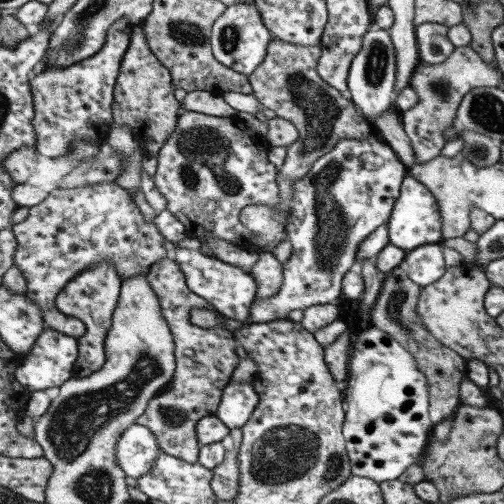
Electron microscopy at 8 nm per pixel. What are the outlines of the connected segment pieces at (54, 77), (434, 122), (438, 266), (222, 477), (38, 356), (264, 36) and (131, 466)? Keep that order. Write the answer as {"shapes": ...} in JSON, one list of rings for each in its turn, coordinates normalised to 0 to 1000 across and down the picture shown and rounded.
{"shapes":[[[[238,36],[224,44],[206,75],[200,95],[179,113],[159,119],[137,133],[85,133],[62,147],[56,165],[63,188],[63,212],[67,218],[62,250],[69,264],[67,292],[85,310],[111,315],[139,304],[153,280],[185,280],[194,292],[206,282],[206,274],[230,246],[222,246],[220,204],[224,204],[224,175],[230,151],[236,143],[238,123],[258,81],[262,67],[260,48],[250,38]]],[[[901,93],[877,121],[829,125],[815,145],[810,171],[827,188],[827,206],[792,222],[798,256],[810,270],[821,325],[835,325],[863,313],[885,284],[877,262],[897,246],[903,220],[919,190],[935,175],[990,175],[996,147],[988,133],[970,131],[935,93]]],[[[841,484],[808,498],[790,530],[806,540],[815,560],[833,569],[861,562],[885,534],[875,484]]],[[[460,849],[452,863],[462,871],[460,891],[454,899],[444,901],[442,915],[427,925],[427,931],[419,933],[423,946],[419,946],[417,966],[435,996],[462,994],[474,968],[468,905],[480,861],[476,849]]],[[[85,651],[69,673],[62,694],[48,710],[42,710],[38,726],[28,734],[30,754],[58,778],[85,776],[89,770],[105,770],[105,766],[119,768],[129,754],[143,748],[143,730],[153,704],[149,669]]],[[[498,8],[450,10],[421,50],[417,97],[427,119],[460,141],[494,151],[520,125],[530,103],[530,85],[540,77],[516,40],[512,20]]],[[[264,839],[244,853],[228,881],[228,923],[250,944],[272,950],[300,933],[308,909],[319,901],[304,861],[286,845]]]]}

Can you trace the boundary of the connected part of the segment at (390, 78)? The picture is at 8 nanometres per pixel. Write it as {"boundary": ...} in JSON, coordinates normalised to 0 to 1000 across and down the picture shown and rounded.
{"boundary":[[[734,54],[716,81],[716,95],[696,117],[687,155],[688,179],[696,187],[694,202],[736,248],[742,234],[758,228],[754,222],[772,216],[786,190],[780,183],[784,159],[784,105],[766,60]]]}

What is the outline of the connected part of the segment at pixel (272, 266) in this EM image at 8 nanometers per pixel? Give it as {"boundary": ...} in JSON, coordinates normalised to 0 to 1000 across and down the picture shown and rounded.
{"boundary":[[[514,500],[512,514],[490,534],[508,563],[506,593],[542,589],[560,562],[560,524],[536,502]]]}

